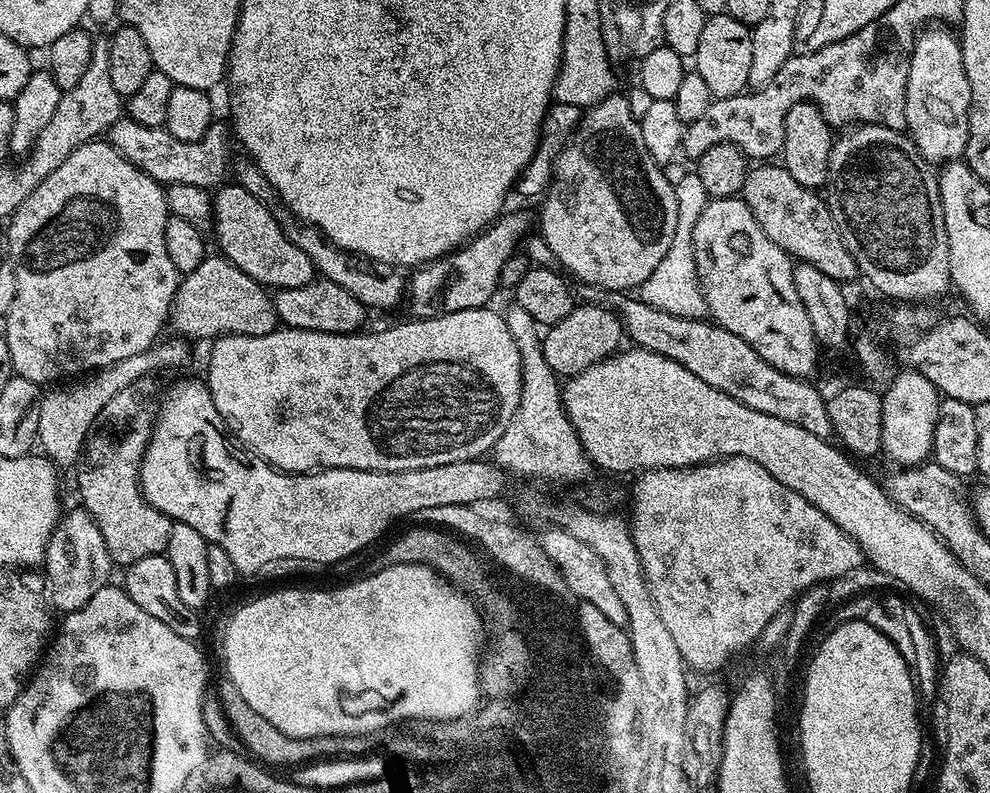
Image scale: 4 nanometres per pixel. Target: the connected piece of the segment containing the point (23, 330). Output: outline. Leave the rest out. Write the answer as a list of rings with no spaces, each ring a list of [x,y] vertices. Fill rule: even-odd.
[[[97,138],[88,144],[78,146],[78,150],[74,150],[74,154],[70,154],[70,158],[66,158],[66,162],[58,166],[58,170],[51,172],[16,207],[16,211],[12,213],[6,224],[8,227],[6,256],[12,262],[14,274],[17,275],[17,293],[4,320],[6,322],[2,332],[3,340],[10,346],[12,371],[15,375],[32,380],[41,386],[48,386],[53,382],[75,377],[77,374],[93,373],[99,368],[110,367],[111,364],[120,362],[124,358],[142,354],[144,350],[161,339],[160,331],[169,323],[176,289],[182,279],[174,262],[170,262],[170,254],[166,254],[166,222],[169,215],[165,185],[150,178],[150,174],[138,170],[138,166],[126,162],[126,158],[122,158],[122,154],[118,154],[118,150],[114,150],[114,146],[104,138]]]

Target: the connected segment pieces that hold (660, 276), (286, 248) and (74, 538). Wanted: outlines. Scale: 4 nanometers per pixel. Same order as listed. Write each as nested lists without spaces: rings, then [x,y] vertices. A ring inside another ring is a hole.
[[[688,170],[688,173],[674,184],[676,197],[678,198],[678,227],[674,230],[674,242],[670,250],[666,250],[666,258],[658,262],[654,274],[646,278],[638,289],[638,299],[642,304],[648,304],[651,308],[657,308],[670,314],[685,316],[691,320],[703,320],[708,316],[706,298],[700,289],[698,270],[694,262],[694,226],[706,210],[710,197],[706,194],[706,186],[702,186],[702,178],[698,178],[695,170]]]
[[[231,182],[217,187],[212,197],[212,218],[219,255],[238,266],[242,274],[250,274],[269,290],[306,286],[313,280],[311,258],[284,233],[271,210],[250,189]]]
[[[76,506],[73,512],[65,511],[56,523],[56,529],[50,534],[48,549],[42,557],[47,583],[50,585],[51,607],[57,613],[77,612],[82,606],[98,594],[108,583],[108,575],[114,571],[114,565],[102,542],[102,530],[90,518],[83,507]],[[60,611],[60,612],[59,612]]]

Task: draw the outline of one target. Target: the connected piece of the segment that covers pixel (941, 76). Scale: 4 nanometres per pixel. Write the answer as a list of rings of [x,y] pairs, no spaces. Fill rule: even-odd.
[[[932,26],[917,35],[916,44],[912,48],[912,57],[910,58],[910,70],[906,78],[904,126],[907,135],[912,137],[914,146],[922,154],[922,158],[932,166],[939,165],[941,162],[961,159],[968,141],[970,82],[966,78],[966,66],[962,62],[959,39],[953,33],[951,36],[948,32],[951,31],[947,27]]]

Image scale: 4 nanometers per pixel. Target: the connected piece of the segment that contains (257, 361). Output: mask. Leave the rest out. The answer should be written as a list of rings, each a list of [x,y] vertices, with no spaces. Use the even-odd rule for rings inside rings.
[[[485,306],[474,310],[458,310],[457,312],[443,312],[440,316],[430,316],[424,318],[408,318],[405,324],[396,324],[393,328],[384,328],[381,332],[368,332],[363,334],[353,334],[343,336],[342,334],[326,334],[325,332],[315,332],[314,330],[298,330],[297,328],[277,327],[275,332],[265,336],[217,336],[211,341],[212,353],[208,356],[208,376],[206,383],[210,394],[214,398],[214,406],[218,406],[218,414],[231,435],[235,437],[244,447],[252,449],[256,455],[272,465],[273,468],[280,469],[281,472],[289,474],[307,474],[321,468],[353,468],[354,470],[366,470],[367,472],[405,472],[406,470],[418,470],[426,466],[442,466],[446,462],[458,462],[459,460],[474,460],[485,455],[484,451],[495,449],[498,438],[506,430],[510,418],[514,414],[516,407],[520,405],[520,387],[522,386],[522,370],[520,369],[520,359],[518,358],[518,346],[514,346],[514,338],[510,338],[510,330],[506,330],[506,322],[499,311],[495,312],[495,307]]]

